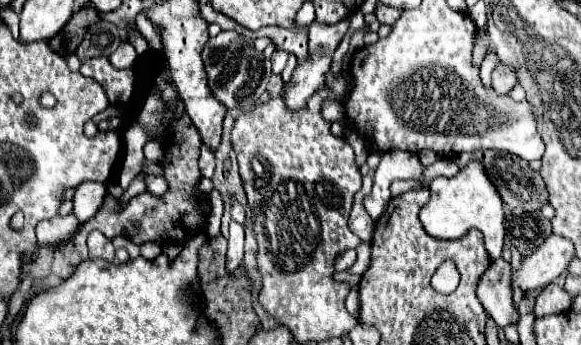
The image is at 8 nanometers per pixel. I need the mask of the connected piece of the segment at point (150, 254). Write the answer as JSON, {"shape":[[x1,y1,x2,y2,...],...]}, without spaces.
{"shape":[[154,240,154,242,146,242,140,246,140,254,148,260,154,260,158,254,162,252,162,240]]}

